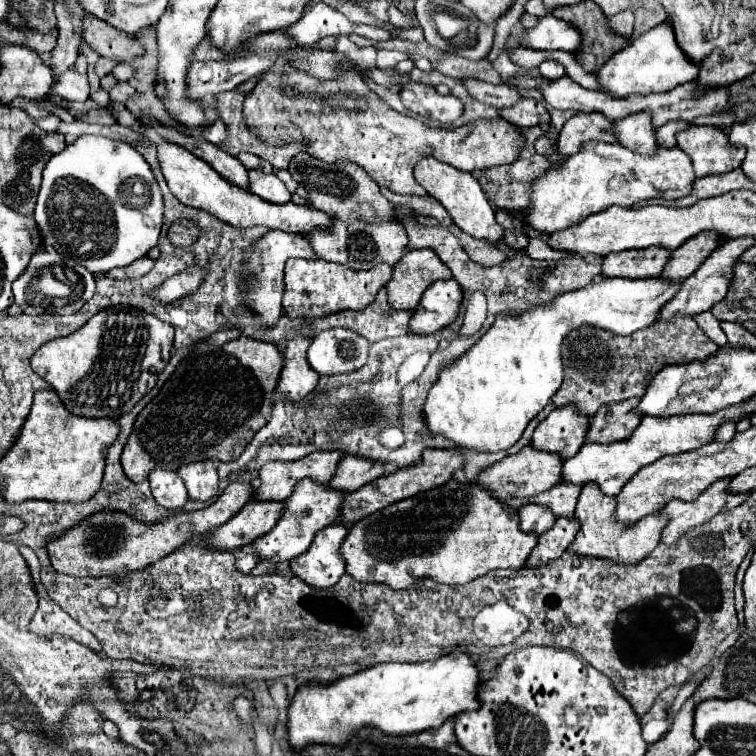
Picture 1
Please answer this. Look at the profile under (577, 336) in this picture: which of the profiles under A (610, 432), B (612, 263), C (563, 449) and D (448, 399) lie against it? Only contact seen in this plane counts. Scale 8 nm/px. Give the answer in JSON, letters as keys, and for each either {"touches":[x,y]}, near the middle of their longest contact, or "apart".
{"A":{"touches":[613,402]},"B":"apart","C":{"touches":[575,409]},"D":{"touches":[595,327]}}

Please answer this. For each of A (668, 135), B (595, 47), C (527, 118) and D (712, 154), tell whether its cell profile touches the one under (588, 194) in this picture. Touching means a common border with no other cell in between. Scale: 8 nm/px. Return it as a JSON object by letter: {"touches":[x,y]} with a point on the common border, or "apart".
{"A":{"touches":[667,147]},"B":"apart","C":"apart","D":{"touches":[690,159]}}

